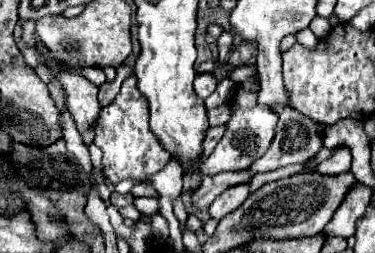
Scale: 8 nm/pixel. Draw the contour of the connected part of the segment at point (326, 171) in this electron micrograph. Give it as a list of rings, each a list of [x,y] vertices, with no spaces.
[[[339,145],[333,155],[317,165],[317,173],[321,175],[339,175],[351,167],[351,151],[347,145]]]

